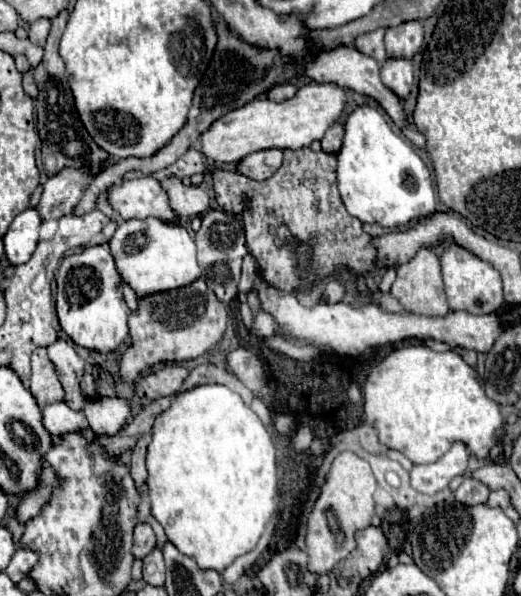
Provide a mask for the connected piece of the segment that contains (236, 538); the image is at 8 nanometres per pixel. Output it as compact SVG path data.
M199 384L199 386L193 386L191 390L185 390L173 398L171 406L155 418L151 434L153 434L153 440L147 448L147 474L149 474L147 486L149 486L149 498L151 498L151 514L163 524L167 538L183 554L193 558L199 568L223 572L235 558L251 552L257 546L261 534L265 532L265 524L269 522L269 518L277 510L277 502L275 502L275 496L277 496L277 454L275 454L275 446L273 446L269 430L263 426L259 416L241 400L241 396L237 392L229 390L223 384Z

